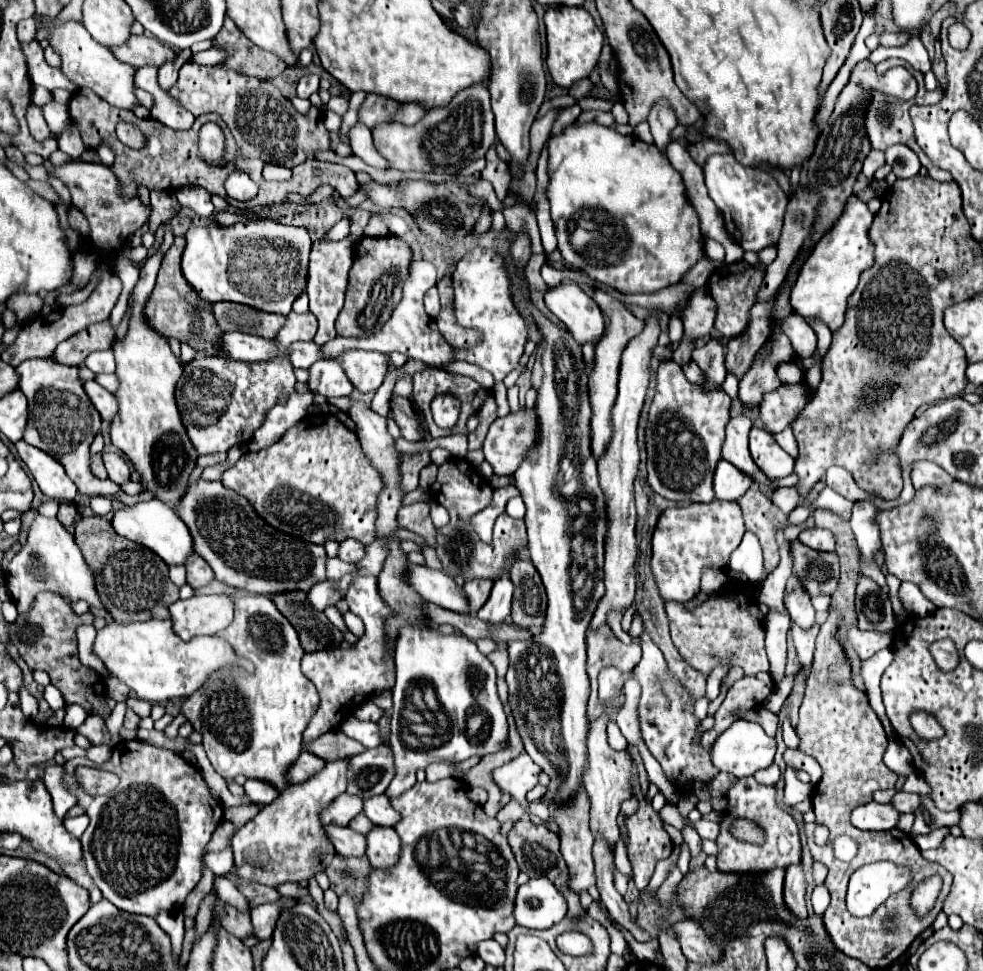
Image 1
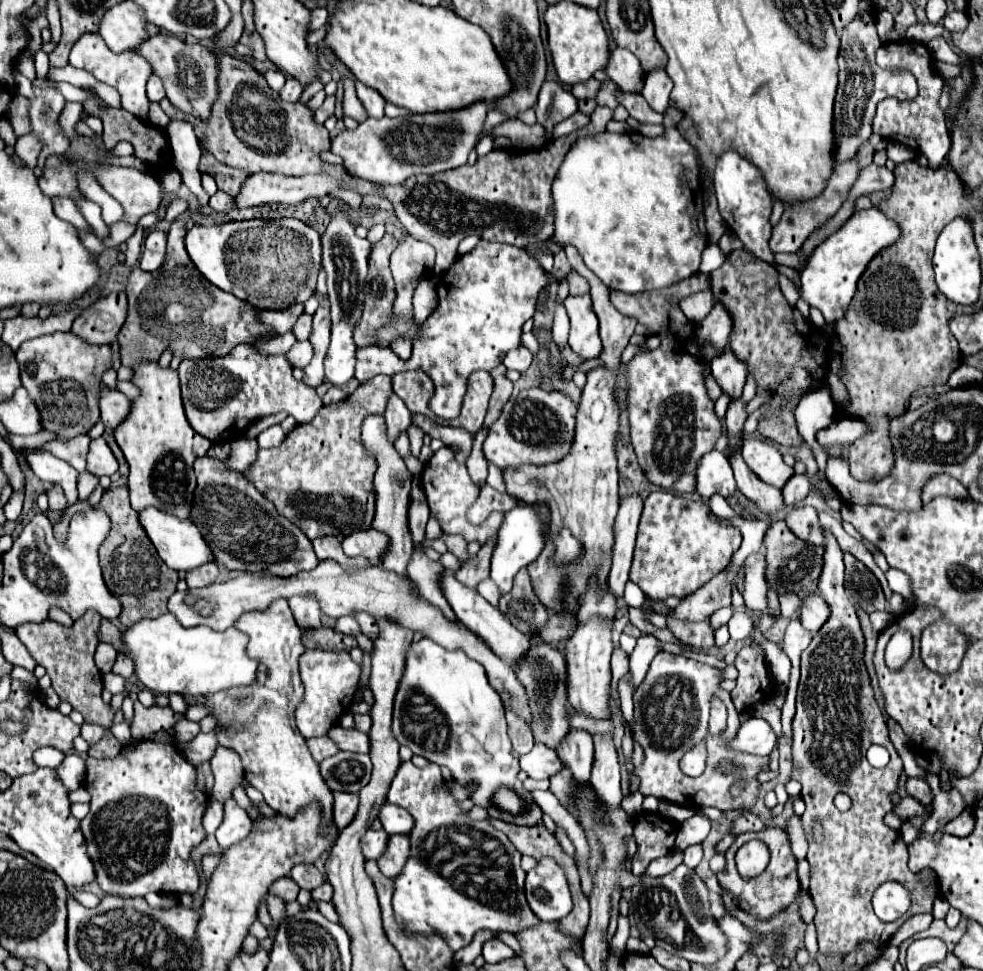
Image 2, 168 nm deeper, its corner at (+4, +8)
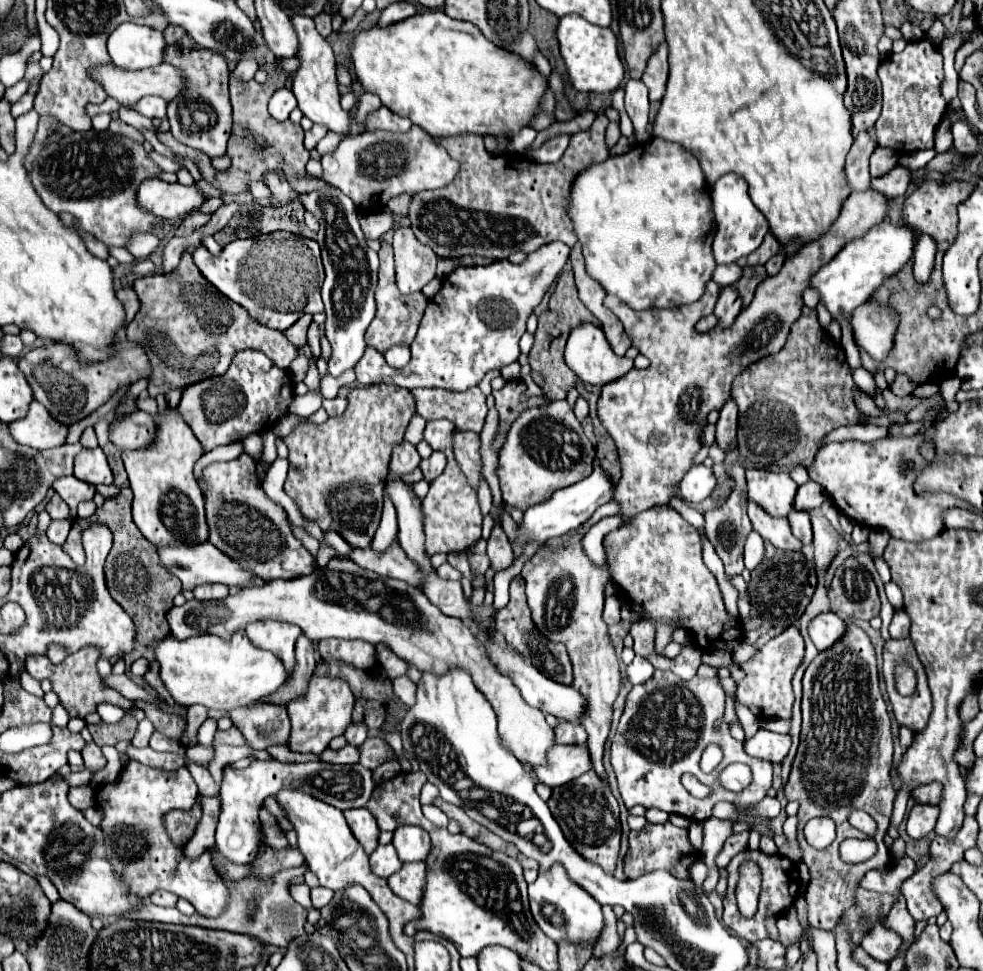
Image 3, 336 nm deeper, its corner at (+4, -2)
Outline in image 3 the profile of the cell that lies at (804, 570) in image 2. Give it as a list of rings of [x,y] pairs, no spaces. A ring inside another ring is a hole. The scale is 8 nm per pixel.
[[[764,543],[764,559],[756,569],[750,571],[750,581],[748,581],[750,603],[762,621],[780,629],[786,629],[788,625],[796,623],[804,613],[806,605],[810,603],[814,589],[816,589],[814,567],[802,553],[780,551],[774,549],[774,545]]]

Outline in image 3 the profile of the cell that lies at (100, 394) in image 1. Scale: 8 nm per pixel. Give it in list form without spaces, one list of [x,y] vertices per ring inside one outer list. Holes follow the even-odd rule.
[[[134,411],[110,423],[110,441],[120,449],[148,449],[156,437],[156,421],[144,411]]]

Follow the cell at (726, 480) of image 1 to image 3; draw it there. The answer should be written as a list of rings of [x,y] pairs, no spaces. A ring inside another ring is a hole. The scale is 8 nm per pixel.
[[[698,465],[698,467],[692,467],[686,473],[686,477],[682,477],[678,487],[680,487],[680,495],[684,501],[700,503],[712,493],[714,485],[716,485],[716,477],[714,477],[712,469]]]

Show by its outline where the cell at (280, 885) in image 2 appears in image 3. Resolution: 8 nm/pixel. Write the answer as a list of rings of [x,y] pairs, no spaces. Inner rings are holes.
[[[294,883],[290,887],[290,893],[292,893],[294,901],[300,903],[302,907],[306,907],[306,909],[312,907],[312,903],[310,903],[310,887],[306,883]]]

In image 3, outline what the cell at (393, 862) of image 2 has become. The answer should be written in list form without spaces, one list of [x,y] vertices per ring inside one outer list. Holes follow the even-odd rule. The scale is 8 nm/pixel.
[[[404,863],[398,873],[388,879],[390,889],[406,899],[408,903],[420,905],[422,885],[426,885],[426,865],[424,863]]]

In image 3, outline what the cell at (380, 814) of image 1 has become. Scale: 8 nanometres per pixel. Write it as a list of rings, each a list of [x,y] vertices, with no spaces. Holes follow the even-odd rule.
[[[398,827],[394,831],[394,847],[398,851],[398,857],[402,863],[412,861],[426,861],[430,853],[430,835],[420,827]]]

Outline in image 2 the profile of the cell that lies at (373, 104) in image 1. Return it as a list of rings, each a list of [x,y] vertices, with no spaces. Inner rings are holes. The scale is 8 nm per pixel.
[[[344,79],[344,101],[342,101],[342,107],[344,107],[344,115],[348,115],[348,117],[352,117],[356,121],[364,121],[368,117],[364,105],[356,97],[352,79]]]

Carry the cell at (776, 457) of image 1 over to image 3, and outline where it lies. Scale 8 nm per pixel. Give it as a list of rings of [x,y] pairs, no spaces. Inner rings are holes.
[[[748,469],[748,499],[762,507],[772,517],[786,517],[794,509],[794,495],[798,485],[788,473]]]

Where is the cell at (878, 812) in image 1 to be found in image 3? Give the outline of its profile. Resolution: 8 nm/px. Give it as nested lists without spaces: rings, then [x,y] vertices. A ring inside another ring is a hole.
[[[914,805],[914,809],[910,811],[910,817],[908,817],[908,835],[912,839],[922,839],[926,837],[934,825],[936,825],[936,819],[938,819],[938,807],[936,805]]]

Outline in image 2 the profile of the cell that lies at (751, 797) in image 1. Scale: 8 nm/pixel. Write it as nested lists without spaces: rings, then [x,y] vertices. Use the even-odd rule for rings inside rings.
[[[770,819],[768,825],[764,827],[764,831],[738,835],[736,841],[732,843],[732,847],[726,851],[726,867],[724,867],[724,871],[718,873],[718,881],[720,881],[720,887],[722,887],[722,889],[732,891],[732,893],[740,899],[740,907],[742,907],[746,913],[750,913],[750,915],[754,915],[754,917],[758,917],[758,919],[766,919],[766,917],[770,917],[770,915],[774,915],[774,913],[784,911],[784,909],[794,901],[794,897],[796,897],[796,893],[798,893],[798,889],[800,889],[800,881],[798,881],[798,873],[796,873],[796,857],[794,857],[794,853],[792,853],[792,849],[790,849],[788,833],[786,833],[782,827],[778,827],[778,825]],[[750,839],[760,839],[760,841],[764,841],[764,843],[768,845],[768,849],[770,849],[770,863],[768,863],[768,867],[766,867],[760,875],[744,879],[744,877],[738,873],[738,869],[736,869],[734,855],[736,855],[736,851],[738,851],[746,841],[750,841]]]

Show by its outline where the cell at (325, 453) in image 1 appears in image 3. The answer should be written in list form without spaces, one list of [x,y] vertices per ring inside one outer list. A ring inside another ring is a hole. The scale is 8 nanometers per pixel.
[[[370,385],[356,387],[348,393],[348,407],[340,417],[330,417],[322,425],[302,421],[294,427],[290,435],[284,437],[290,455],[290,469],[286,479],[286,495],[290,495],[302,513],[322,527],[322,531],[338,531],[344,539],[354,547],[368,547],[383,509],[384,483],[388,475],[388,461],[392,447],[404,439],[404,431],[408,427],[410,417],[414,415],[414,397],[408,389],[400,389],[394,385]]]

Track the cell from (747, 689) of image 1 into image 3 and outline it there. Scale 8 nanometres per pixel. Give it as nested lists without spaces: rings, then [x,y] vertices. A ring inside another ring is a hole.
[[[792,625],[784,629],[778,637],[772,637],[756,657],[748,659],[740,667],[744,669],[746,677],[738,681],[738,701],[744,703],[756,717],[780,717],[788,719],[792,715],[794,691],[792,691],[792,677],[800,667],[804,657],[804,639],[800,631]]]

